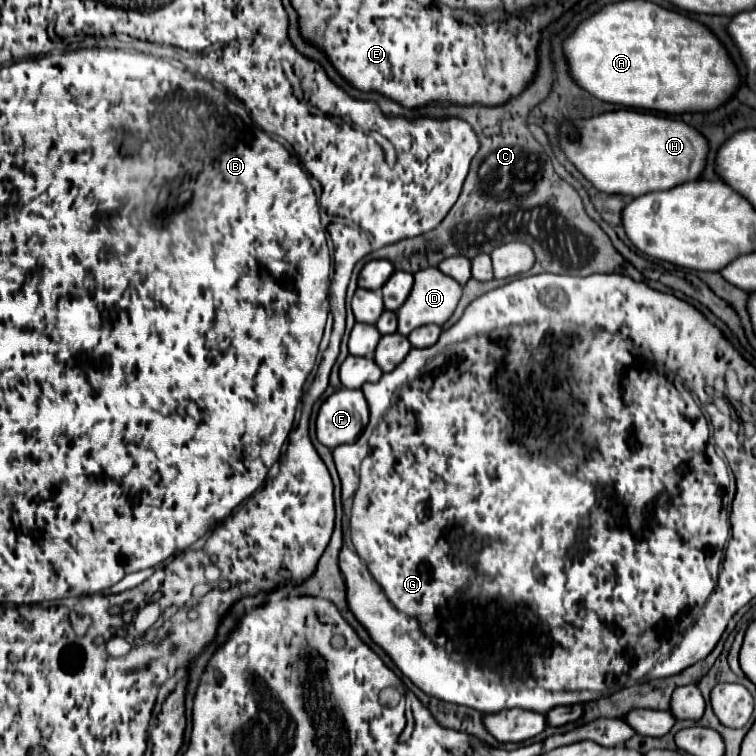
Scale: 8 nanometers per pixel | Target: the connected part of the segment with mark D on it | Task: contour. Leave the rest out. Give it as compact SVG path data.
M437 267L431 269L423 269L419 273L415 273L415 283L413 289L407 297L407 301L403 303L403 307L397 311L397 319L399 319L399 333L409 335L413 329L427 325L427 323L435 323L435 325L443 325L455 311L457 303L461 299L461 285L447 277L445 273L441 273Z

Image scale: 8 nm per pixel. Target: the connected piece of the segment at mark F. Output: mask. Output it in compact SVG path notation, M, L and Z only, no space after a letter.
M339 389L319 409L317 439L335 449L343 443L355 443L369 421L369 407L361 389Z

